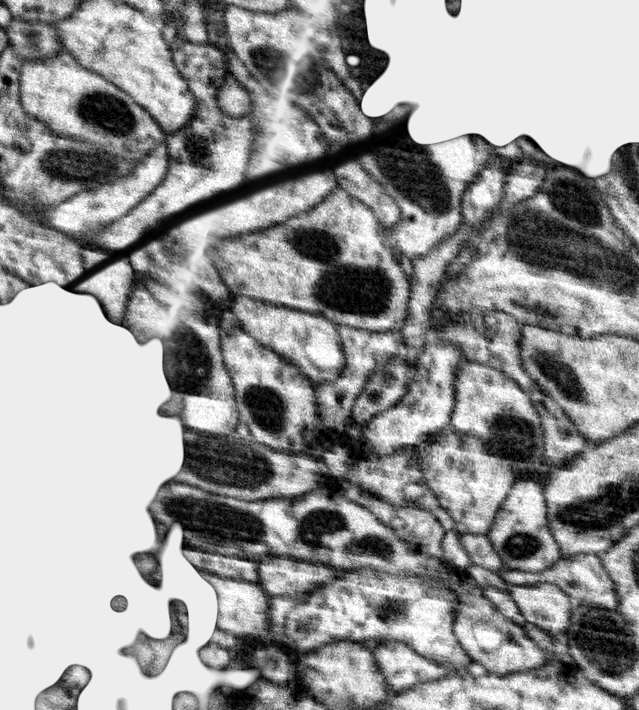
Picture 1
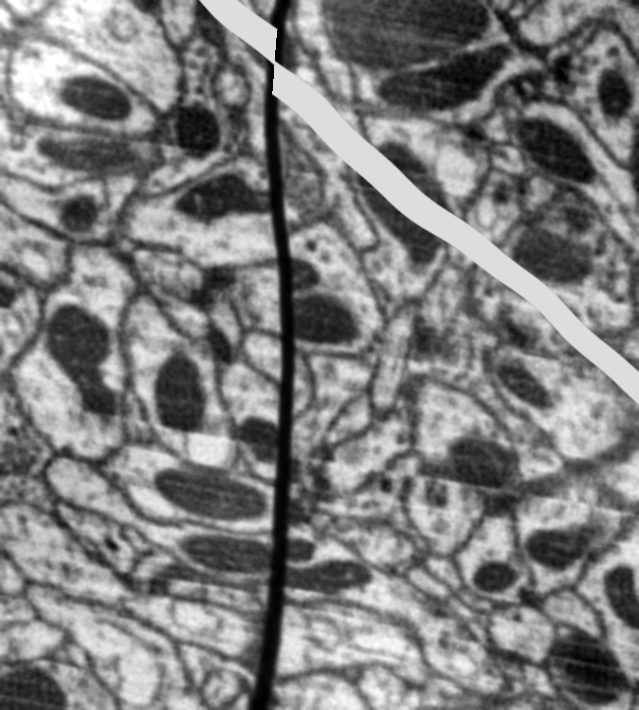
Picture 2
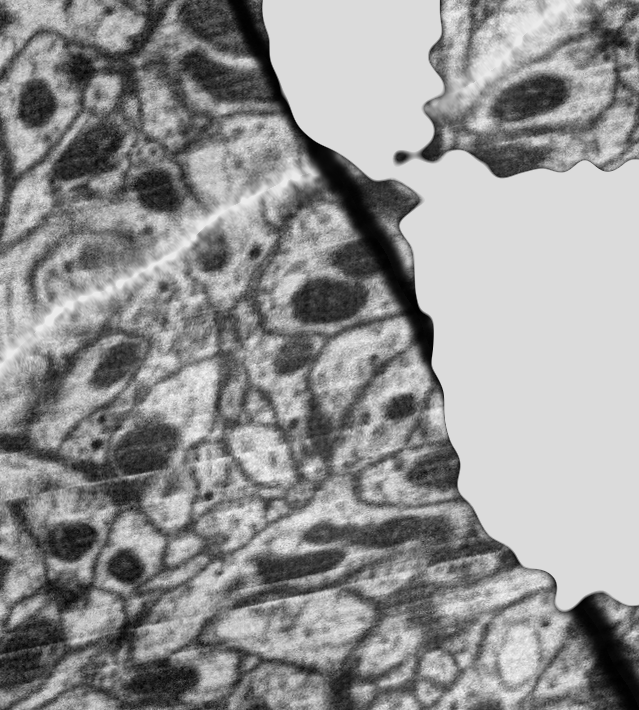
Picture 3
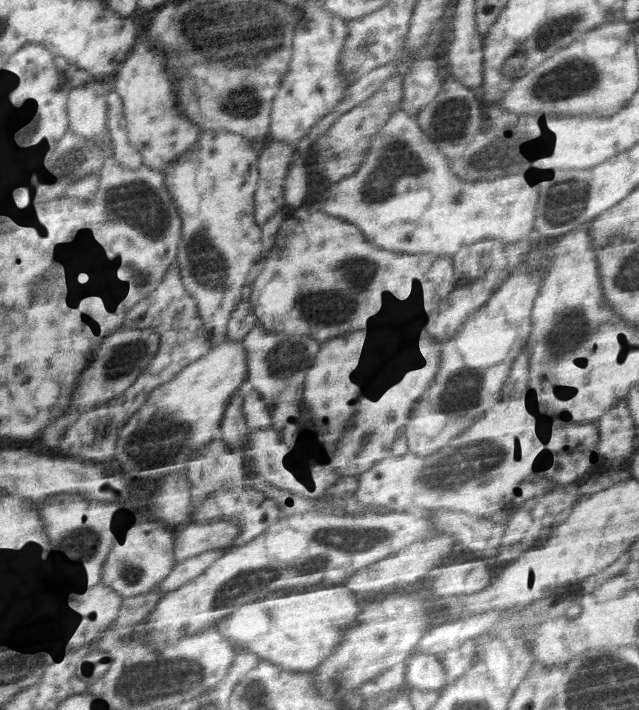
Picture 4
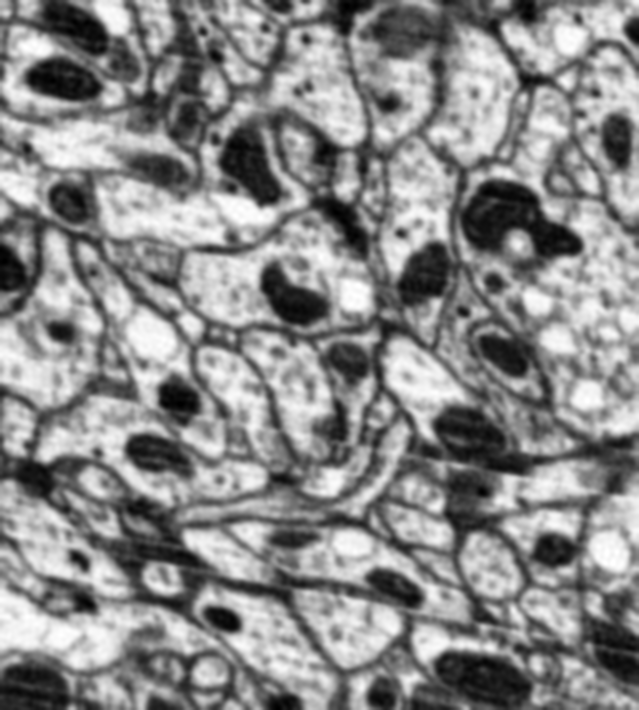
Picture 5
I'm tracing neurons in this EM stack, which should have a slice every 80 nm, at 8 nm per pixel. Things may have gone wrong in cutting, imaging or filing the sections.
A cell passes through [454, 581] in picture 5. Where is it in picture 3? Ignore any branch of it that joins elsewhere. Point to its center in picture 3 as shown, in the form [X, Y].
[171, 577]

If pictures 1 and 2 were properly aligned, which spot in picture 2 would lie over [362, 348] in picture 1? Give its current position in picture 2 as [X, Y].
[335, 378]

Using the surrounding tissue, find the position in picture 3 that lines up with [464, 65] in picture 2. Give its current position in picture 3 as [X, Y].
[194, 62]

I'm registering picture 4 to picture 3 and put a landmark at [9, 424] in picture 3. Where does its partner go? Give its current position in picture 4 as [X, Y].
[10, 423]

